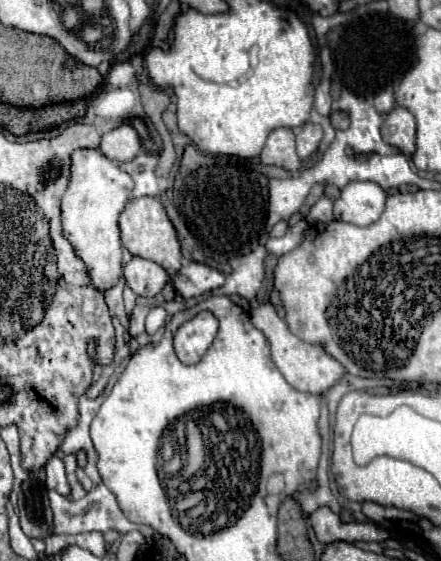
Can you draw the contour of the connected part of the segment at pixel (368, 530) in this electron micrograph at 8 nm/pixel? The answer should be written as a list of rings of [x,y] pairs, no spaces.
[[[319,507],[311,517],[311,527],[315,529],[315,535],[321,543],[333,543],[333,541],[345,541],[345,543],[355,543],[355,541],[385,541],[389,533],[381,529],[375,523],[341,523],[339,515],[333,513],[327,507]]]

